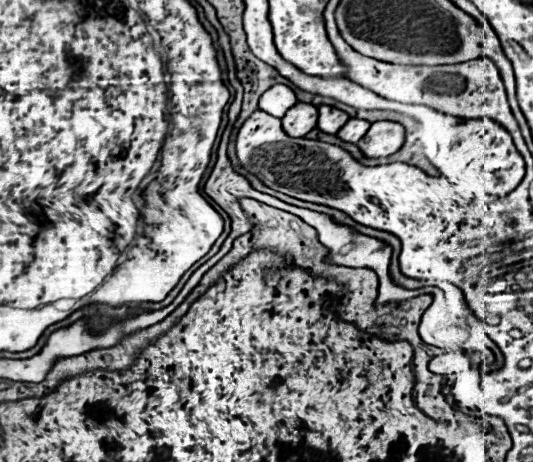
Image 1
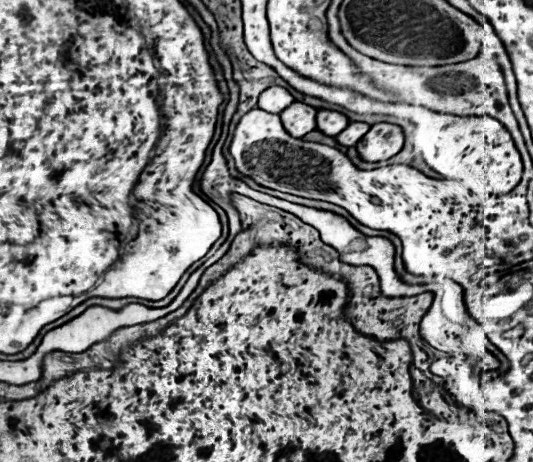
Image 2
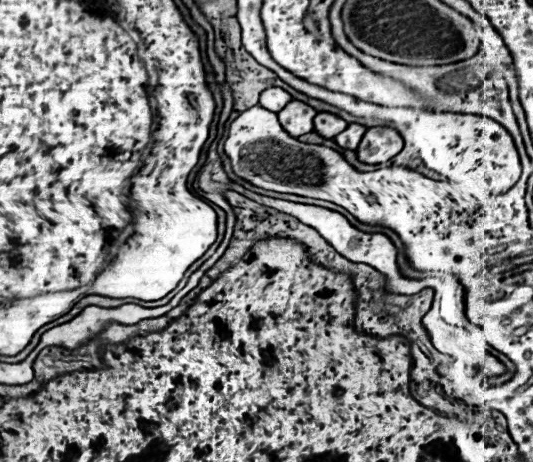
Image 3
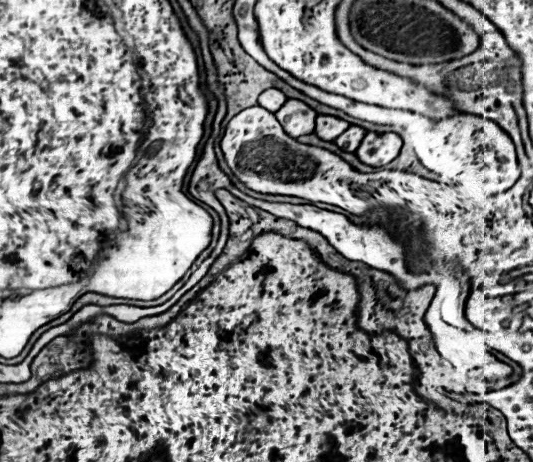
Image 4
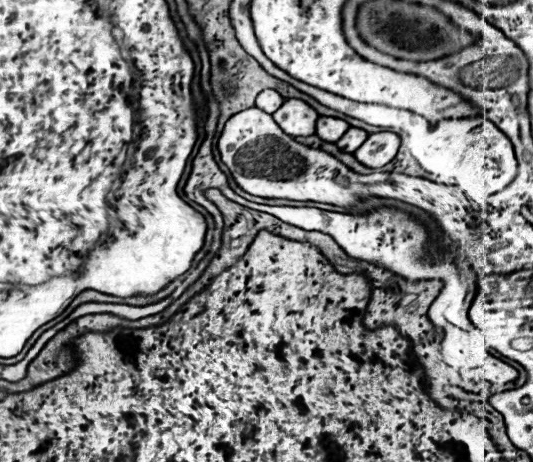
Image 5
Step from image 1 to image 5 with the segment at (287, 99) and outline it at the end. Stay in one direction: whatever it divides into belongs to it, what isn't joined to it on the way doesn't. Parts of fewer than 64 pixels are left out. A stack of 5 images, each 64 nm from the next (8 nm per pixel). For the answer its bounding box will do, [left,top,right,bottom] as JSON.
[256,90,284,114]

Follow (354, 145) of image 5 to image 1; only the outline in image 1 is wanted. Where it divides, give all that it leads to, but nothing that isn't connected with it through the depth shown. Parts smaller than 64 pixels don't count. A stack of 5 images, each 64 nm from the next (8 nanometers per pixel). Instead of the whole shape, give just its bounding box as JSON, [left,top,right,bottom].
[338,118,370,144]

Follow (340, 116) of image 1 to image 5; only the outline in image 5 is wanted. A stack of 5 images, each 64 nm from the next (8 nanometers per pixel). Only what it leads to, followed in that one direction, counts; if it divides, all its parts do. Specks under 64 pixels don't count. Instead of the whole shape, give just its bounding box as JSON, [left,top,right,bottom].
[316,116,350,142]

